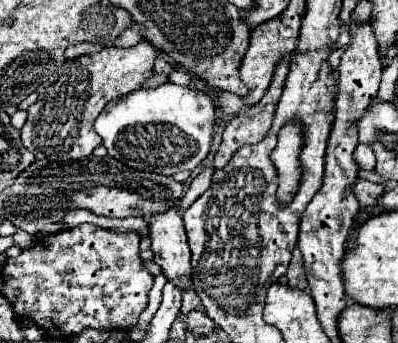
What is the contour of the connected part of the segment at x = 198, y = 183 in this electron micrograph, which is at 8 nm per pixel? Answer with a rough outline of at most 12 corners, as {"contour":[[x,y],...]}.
{"contour":[[204,168],[180,200],[186,210],[212,182],[214,168]]}

